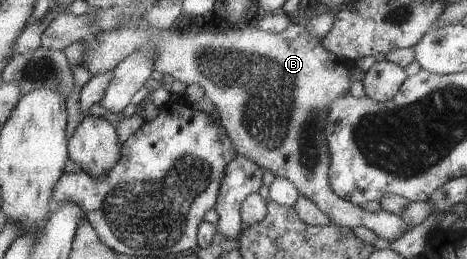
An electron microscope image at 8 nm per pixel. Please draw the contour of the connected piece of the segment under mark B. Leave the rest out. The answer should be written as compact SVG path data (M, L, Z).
M252 20L226 32L205 30L191 32L187 28L177 30L174 27L165 30L123 28L123 30L101 31L85 42L83 64L91 72L91 76L113 72L119 63L145 44L151 44L157 50L152 70L169 74L175 81L187 86L198 84L203 88L205 97L211 100L216 108L219 123L226 129L227 136L234 141L237 155L255 161L255 164L260 165L264 171L269 170L275 177L289 180L301 196L314 201L330 217L331 223L339 224L341 228L365 226L375 232L378 238L388 240L390 243L412 228L401 215L383 209L374 213L367 212L363 207L351 204L350 200L343 200L331 188L329 178L331 152L327 148L326 136L331 102L339 96L349 95L351 84L357 79L363 80L365 71L359 68L356 62L351 64L350 61L335 56L322 44L321 39L311 36L303 25L290 22L290 25L279 33L263 31L254 26Z

